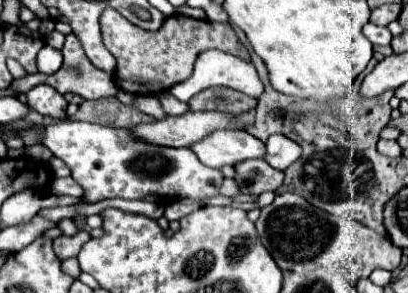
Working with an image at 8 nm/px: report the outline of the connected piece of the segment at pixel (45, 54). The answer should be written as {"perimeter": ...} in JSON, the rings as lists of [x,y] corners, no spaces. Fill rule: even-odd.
{"perimeter":[[[45,45],[39,53],[37,53],[37,69],[41,73],[55,73],[59,71],[59,67],[63,65],[63,55],[61,51]]]}

